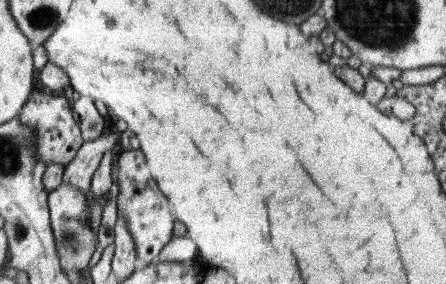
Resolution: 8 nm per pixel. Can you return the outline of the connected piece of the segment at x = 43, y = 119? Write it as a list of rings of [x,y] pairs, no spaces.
[[[34,90],[31,97],[22,106],[18,118],[20,118],[22,124],[34,128],[34,132],[36,132],[36,143],[34,145],[36,146],[36,153],[38,153],[38,158],[46,165],[56,163],[66,167],[66,164],[78,154],[78,149],[84,145],[80,125],[72,116],[68,99],[61,93],[49,92],[44,94]]]

